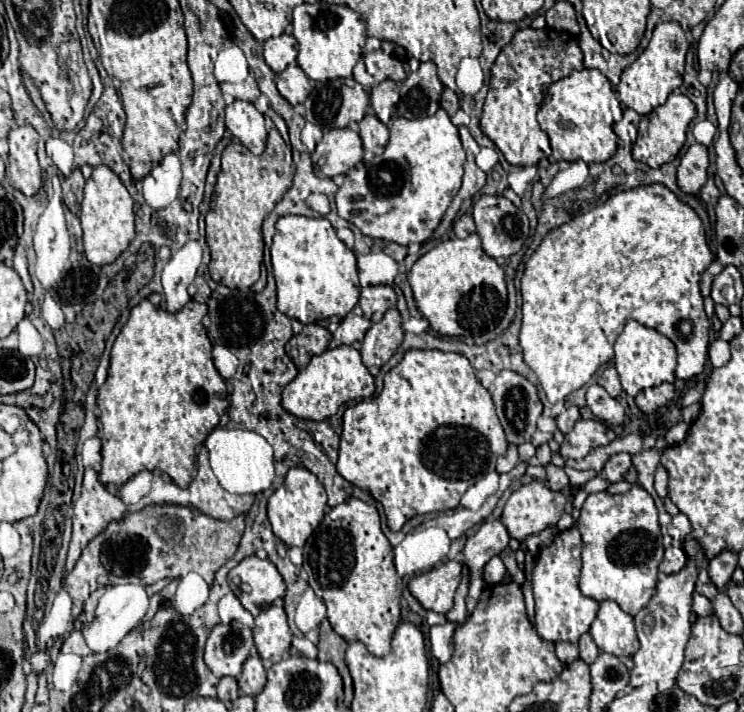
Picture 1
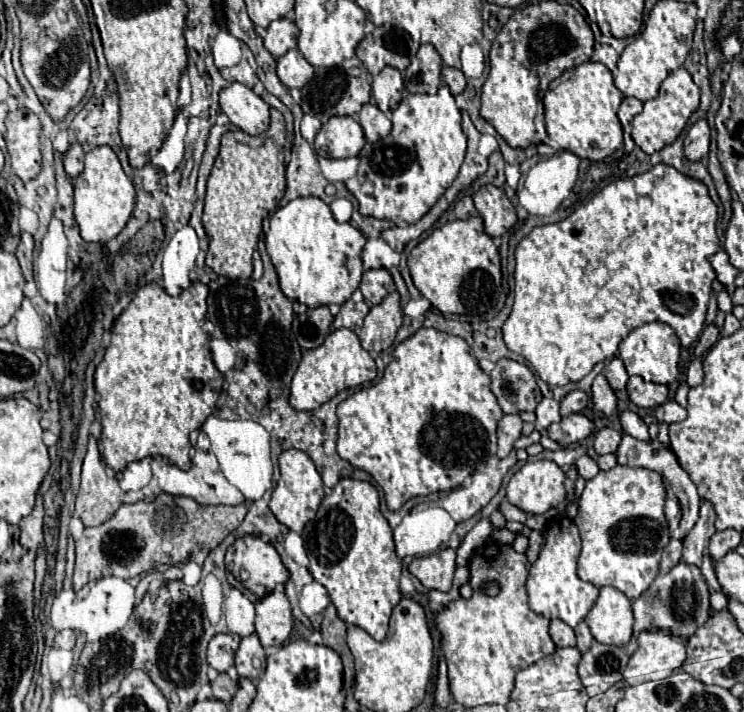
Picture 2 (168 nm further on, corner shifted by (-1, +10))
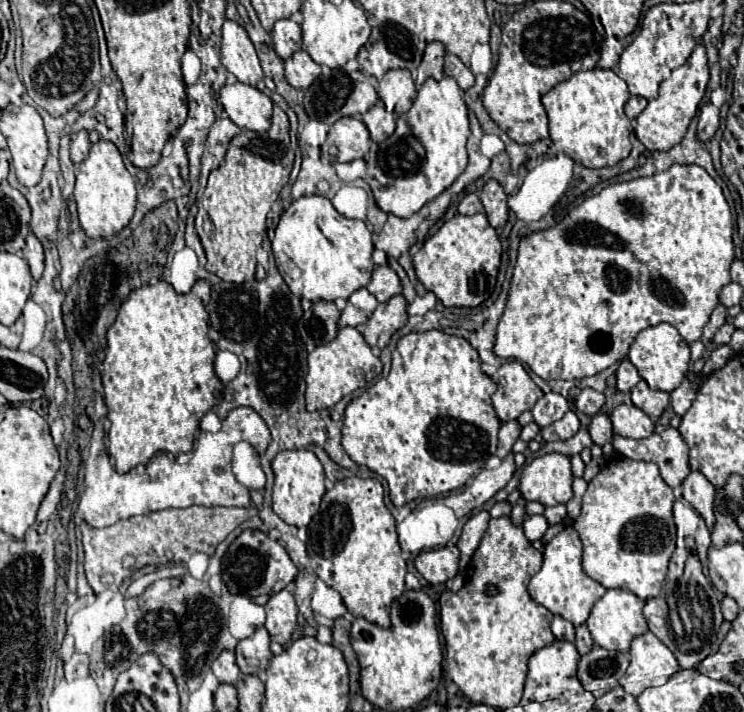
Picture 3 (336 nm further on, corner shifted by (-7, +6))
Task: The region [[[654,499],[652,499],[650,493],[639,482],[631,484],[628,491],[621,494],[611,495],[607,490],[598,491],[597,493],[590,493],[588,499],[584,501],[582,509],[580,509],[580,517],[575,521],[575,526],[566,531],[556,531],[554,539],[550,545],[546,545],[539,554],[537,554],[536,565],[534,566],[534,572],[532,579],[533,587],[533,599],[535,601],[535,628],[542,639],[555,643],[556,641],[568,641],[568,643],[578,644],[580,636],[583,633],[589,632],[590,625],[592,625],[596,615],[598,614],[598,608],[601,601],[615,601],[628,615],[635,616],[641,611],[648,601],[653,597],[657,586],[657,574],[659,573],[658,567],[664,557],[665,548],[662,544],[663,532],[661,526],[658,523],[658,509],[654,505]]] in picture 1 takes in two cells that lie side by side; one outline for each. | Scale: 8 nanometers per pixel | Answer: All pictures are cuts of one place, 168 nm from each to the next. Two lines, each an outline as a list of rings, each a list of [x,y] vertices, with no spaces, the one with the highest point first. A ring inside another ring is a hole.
[[[639,482],[631,484],[628,491],[611,495],[607,490],[590,493],[580,509],[580,517],[575,526],[582,537],[580,591],[601,601],[615,601],[628,615],[635,616],[653,597],[657,586],[658,567],[664,557],[663,532],[658,523],[658,509],[650,493]]]
[[[572,526],[566,531],[556,531],[552,543],[536,555],[537,561],[531,577],[535,601],[534,624],[539,637],[545,641],[578,644],[580,636],[589,632],[598,614],[598,601],[586,597],[579,588],[582,548],[582,537],[577,527]]]

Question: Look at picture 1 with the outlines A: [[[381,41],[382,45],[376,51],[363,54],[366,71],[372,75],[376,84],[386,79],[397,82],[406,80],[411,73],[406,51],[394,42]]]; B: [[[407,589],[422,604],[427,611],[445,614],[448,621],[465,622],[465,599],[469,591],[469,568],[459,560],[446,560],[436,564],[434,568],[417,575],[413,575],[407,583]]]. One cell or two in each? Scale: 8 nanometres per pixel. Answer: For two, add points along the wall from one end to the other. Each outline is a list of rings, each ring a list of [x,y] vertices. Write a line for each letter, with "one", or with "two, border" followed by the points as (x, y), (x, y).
A: one
B: two, border (463, 565), (461, 567), (459, 583), (455, 588), (452, 598), (451, 608), (444, 613)

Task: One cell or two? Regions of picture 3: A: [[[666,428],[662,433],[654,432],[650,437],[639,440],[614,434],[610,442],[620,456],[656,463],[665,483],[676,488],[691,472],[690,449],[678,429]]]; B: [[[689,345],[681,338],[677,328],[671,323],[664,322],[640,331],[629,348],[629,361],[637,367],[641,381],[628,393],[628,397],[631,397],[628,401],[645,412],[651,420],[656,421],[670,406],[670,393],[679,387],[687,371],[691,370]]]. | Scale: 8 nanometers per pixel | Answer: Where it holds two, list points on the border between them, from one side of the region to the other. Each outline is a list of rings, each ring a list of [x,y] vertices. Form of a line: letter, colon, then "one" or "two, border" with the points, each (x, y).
A: one
B: two, border (641, 377), (651, 388), (664, 390), (669, 393)

